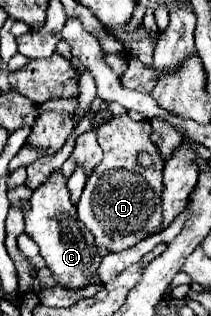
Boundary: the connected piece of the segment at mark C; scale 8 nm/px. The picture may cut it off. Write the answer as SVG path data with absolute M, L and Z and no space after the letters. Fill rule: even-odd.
M56 171L54 177L44 181L30 199L30 211L24 215L24 233L30 235L40 247L40 255L50 267L56 283L66 291L80 291L88 285L102 285L100 279L94 279L100 267L100 253L94 245L92 233L76 215L76 207L70 203L66 179L62 171Z

